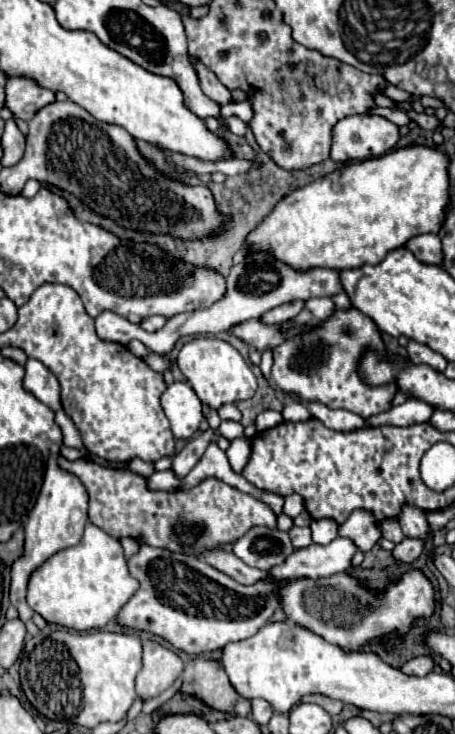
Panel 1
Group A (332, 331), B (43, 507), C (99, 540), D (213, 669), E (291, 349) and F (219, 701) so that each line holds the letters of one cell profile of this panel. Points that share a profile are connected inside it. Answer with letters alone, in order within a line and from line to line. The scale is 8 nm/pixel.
A E
B
C
D F

